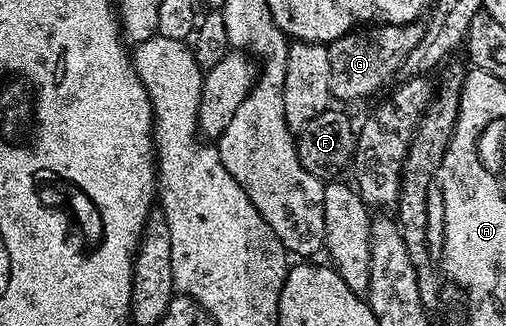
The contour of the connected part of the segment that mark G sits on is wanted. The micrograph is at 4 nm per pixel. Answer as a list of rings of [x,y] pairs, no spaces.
[[[411,23],[399,28],[396,25],[382,25],[369,37],[366,33],[351,31],[343,37],[337,37],[329,42],[330,62],[332,75],[328,79],[330,96],[342,101],[354,101],[357,97],[366,97],[369,93],[380,88],[391,76],[397,74],[404,63],[408,51],[418,45],[420,29],[417,24]]]

